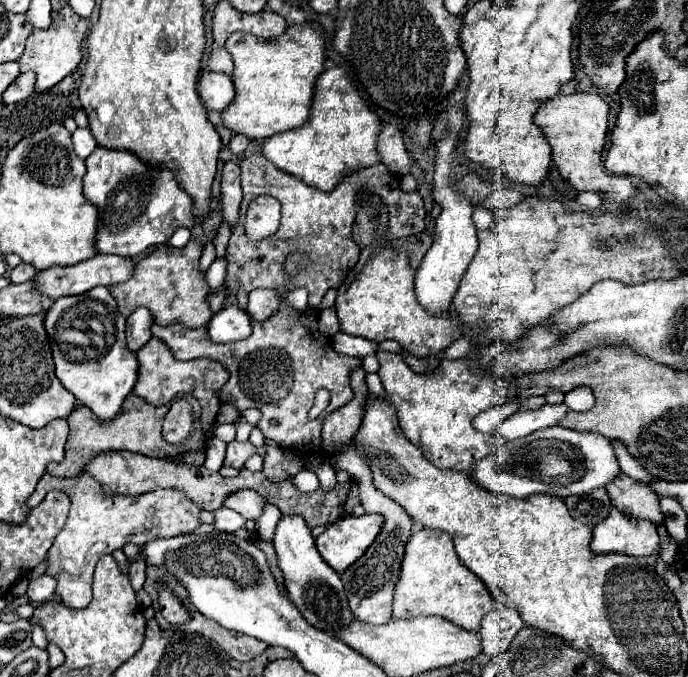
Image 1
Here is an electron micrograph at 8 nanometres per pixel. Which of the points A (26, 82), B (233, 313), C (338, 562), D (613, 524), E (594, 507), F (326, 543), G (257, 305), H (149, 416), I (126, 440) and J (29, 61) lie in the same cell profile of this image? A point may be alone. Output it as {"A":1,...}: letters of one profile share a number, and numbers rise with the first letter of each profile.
{"A":1,"B":2,"C":3,"D":4,"E":5,"F":3,"G":6,"H":7,"I":7,"J":8}

